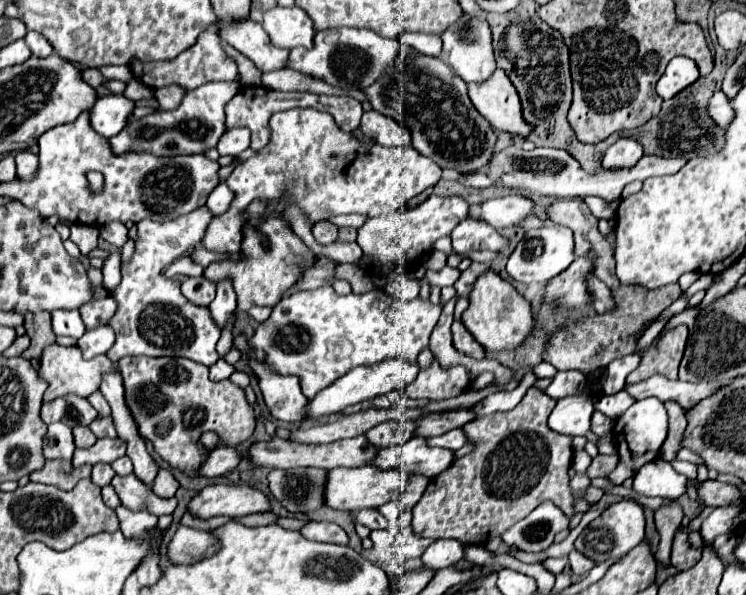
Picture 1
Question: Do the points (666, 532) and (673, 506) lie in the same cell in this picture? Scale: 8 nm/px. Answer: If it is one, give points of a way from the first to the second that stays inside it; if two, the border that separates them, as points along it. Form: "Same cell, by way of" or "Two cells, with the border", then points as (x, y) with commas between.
Same cell, by way of (667, 519)

